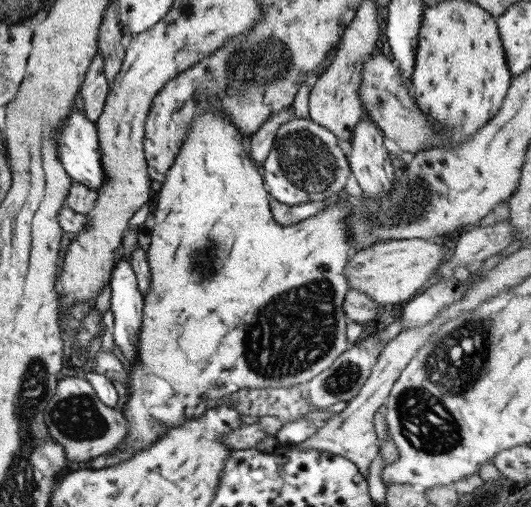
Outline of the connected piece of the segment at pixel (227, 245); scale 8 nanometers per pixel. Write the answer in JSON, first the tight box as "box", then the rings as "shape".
{"box":[85,109,351,470],"shape":[[[204,109],[195,114],[186,138],[179,144],[179,149],[166,171],[165,180],[161,183],[158,201],[154,211],[154,225],[149,231],[150,244],[145,253],[147,265],[151,272],[147,293],[143,296],[142,320],[138,332],[136,345],[136,361],[128,372],[127,401],[122,408],[122,416],[127,420],[126,436],[114,451],[92,458],[85,463],[85,467],[92,470],[114,466],[121,460],[128,460],[135,452],[154,444],[170,426],[178,420],[196,416],[200,412],[198,404],[202,400],[216,400],[227,398],[241,388],[289,387],[290,385],[306,384],[314,376],[332,365],[334,358],[340,356],[350,346],[347,343],[345,328],[347,320],[343,313],[342,303],[347,293],[348,285],[343,270],[349,255],[351,255],[351,238],[347,233],[347,222],[343,218],[349,216],[350,209],[346,203],[340,201],[333,205],[326,205],[317,210],[312,216],[305,218],[296,225],[280,226],[272,218],[269,209],[269,194],[263,183],[261,173],[252,162],[249,154],[242,147],[242,136],[231,123],[228,115],[222,111]]]}

